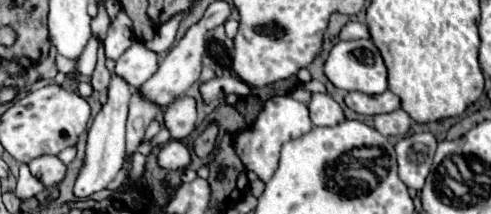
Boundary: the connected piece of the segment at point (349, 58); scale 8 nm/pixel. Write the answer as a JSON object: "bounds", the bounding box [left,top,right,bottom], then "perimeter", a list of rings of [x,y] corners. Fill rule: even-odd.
{"bounds":[324,39,388,95],"perimeter":[[[358,39],[358,41],[340,41],[334,45],[334,49],[328,55],[328,61],[324,65],[324,71],[334,87],[344,91],[358,91],[366,95],[380,95],[388,91],[388,71],[382,61],[380,51],[370,39]]]}

